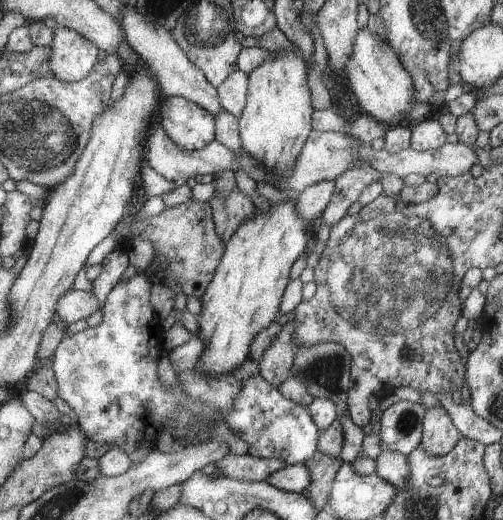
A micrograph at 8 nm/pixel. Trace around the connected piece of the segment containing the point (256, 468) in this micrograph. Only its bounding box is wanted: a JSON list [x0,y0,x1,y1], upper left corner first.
[216,454,286,481]

